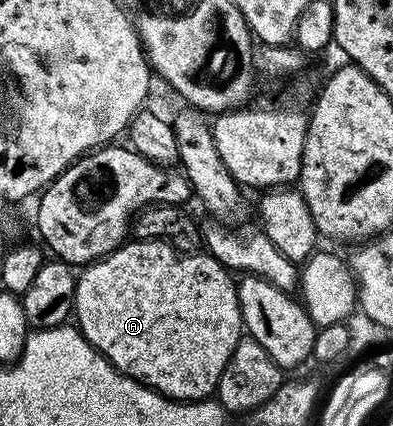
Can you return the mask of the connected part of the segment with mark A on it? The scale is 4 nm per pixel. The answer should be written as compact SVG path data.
M127 240L123 242L121 248L113 250L99 262L91 262L90 265L81 267L76 278L72 318L80 333L88 340L88 344L95 346L121 374L136 379L137 382L149 386L151 390L163 394L166 398L180 402L201 402L209 399L217 391L220 372L224 372L224 364L228 364L228 356L232 356L236 344L244 336L238 288L235 279L230 278L233 278L231 271L217 262L209 252L183 252L175 250L169 242L161 240Z

